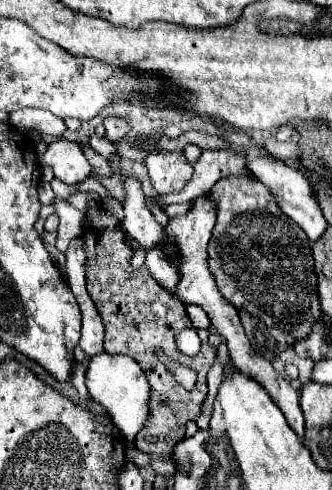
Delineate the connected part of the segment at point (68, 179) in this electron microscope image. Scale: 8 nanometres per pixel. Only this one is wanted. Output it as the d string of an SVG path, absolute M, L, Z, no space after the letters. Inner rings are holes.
M65 139L49 143L41 163L47 163L53 169L55 177L65 185L79 185L91 173L91 165L85 159L83 149L77 143Z

